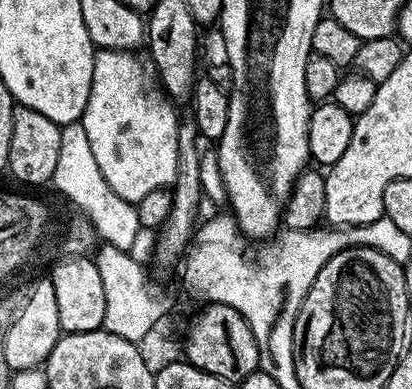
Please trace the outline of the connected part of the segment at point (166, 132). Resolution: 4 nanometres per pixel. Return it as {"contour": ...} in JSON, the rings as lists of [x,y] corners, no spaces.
{"contour":[[[98,49],[94,53],[91,94],[88,96],[87,106],[84,108],[84,114],[81,119],[85,132],[87,132],[89,144],[91,144],[91,151],[93,151],[97,165],[99,165],[101,174],[103,174],[107,184],[123,200],[134,204],[141,201],[144,195],[151,194],[153,190],[170,187],[173,184],[178,174],[178,126],[180,124],[179,116],[176,116],[171,108],[173,106],[162,93],[149,94],[149,78],[142,62],[136,56],[137,54],[133,52],[111,51],[109,49]]]}

